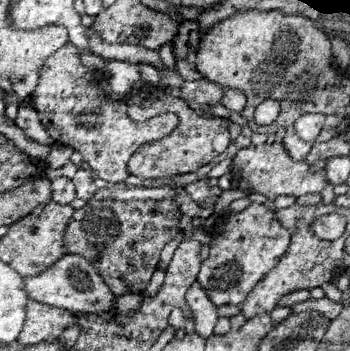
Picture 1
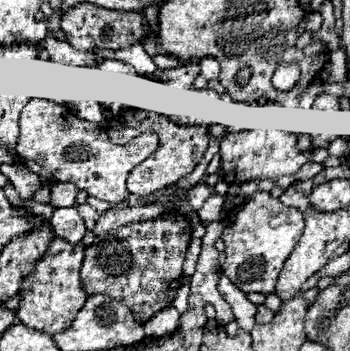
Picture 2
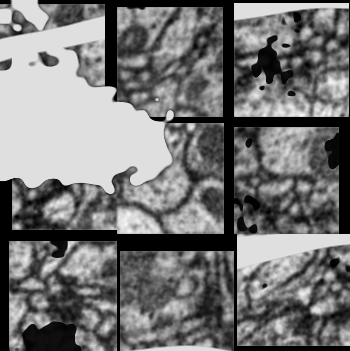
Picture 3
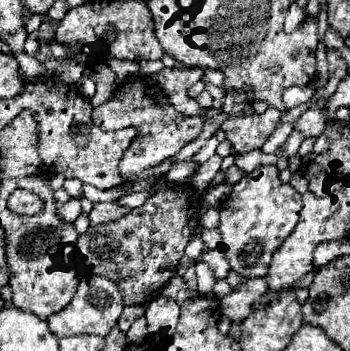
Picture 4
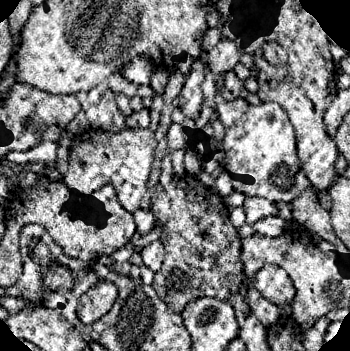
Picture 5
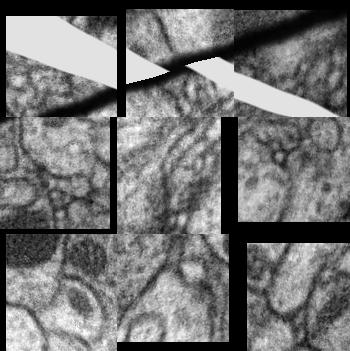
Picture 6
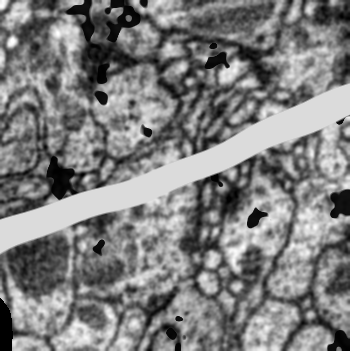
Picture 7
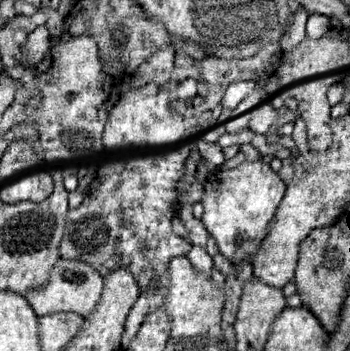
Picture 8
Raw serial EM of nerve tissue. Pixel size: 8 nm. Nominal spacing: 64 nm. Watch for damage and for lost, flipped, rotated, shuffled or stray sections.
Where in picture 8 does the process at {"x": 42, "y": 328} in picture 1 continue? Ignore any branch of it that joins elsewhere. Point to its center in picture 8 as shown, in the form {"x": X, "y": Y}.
{"x": 54, "y": 330}

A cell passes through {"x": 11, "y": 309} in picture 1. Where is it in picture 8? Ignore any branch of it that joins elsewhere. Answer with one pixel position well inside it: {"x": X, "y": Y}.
{"x": 7, "y": 324}

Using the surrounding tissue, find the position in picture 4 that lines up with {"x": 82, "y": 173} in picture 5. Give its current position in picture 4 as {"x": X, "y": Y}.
{"x": 110, "y": 109}

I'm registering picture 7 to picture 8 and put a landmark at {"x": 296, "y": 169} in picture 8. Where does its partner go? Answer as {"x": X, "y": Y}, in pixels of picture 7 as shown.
{"x": 306, "y": 186}

